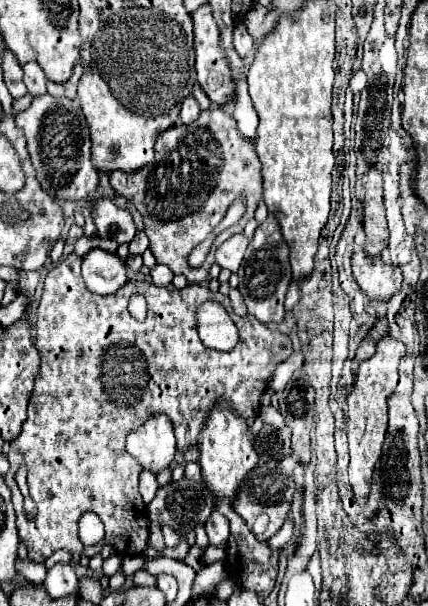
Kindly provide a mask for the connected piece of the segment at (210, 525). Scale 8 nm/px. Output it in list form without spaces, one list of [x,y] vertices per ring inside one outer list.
[[[213,510],[211,516],[205,522],[205,530],[207,530],[211,546],[221,544],[223,540],[229,538],[229,520],[227,520],[227,516],[223,516],[221,512]]]

